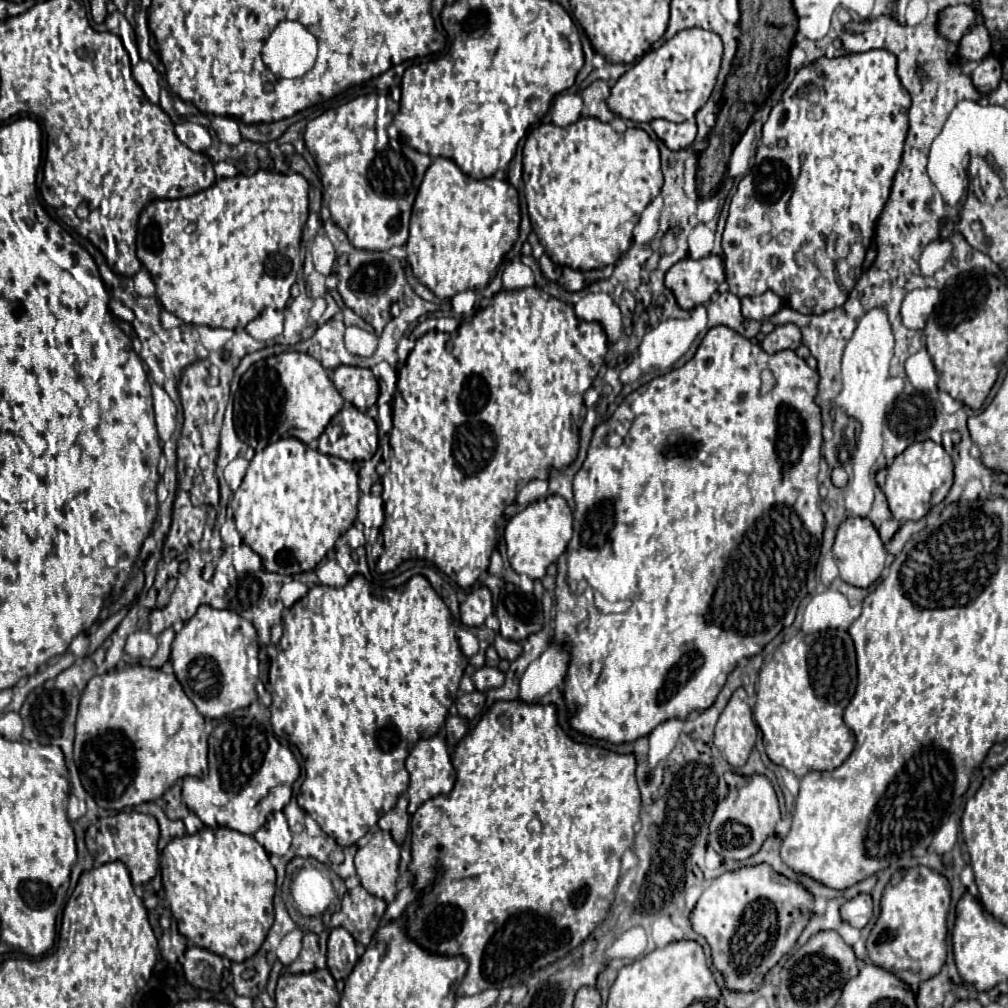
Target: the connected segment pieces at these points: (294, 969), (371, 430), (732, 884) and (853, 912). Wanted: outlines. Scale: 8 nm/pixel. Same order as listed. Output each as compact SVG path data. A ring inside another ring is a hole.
M306 933L302 939L302 951L300 957L288 967L290 973L300 973L300 971L314 971L314 969L326 968L328 934Z
M346 403L334 421L342 427L340 441L344 449L340 453L328 453L328 455L336 455L344 461L366 461L376 453L378 429L370 415Z
M746 865L736 871L716 877L700 895L692 911L692 927L704 935L712 947L712 961L718 971L726 975L728 989L754 991L760 987L764 975L796 945L800 933L808 925L814 909L814 895L800 883L774 873L770 865Z
M856 895L854 899L848 899L840 907L840 917L848 925L862 929L872 919L872 897L870 895Z

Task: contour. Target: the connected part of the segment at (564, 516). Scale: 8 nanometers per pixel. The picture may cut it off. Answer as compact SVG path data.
M560 495L542 497L530 503L524 511L516 513L504 529L510 567L518 575L542 579L546 575L548 565L554 563L564 553L570 537L572 537L572 509L568 507L568 503Z

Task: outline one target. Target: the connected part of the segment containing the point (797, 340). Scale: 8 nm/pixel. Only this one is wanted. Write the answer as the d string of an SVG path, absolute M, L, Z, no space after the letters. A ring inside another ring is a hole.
M786 323L776 327L766 339L762 341L762 349L766 353L778 353L784 349L798 349L802 343L802 333L794 323Z

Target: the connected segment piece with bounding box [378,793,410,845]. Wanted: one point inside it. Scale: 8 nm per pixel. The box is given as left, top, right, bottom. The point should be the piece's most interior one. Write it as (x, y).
(396, 822)

